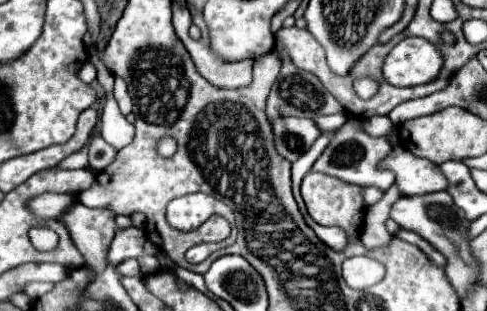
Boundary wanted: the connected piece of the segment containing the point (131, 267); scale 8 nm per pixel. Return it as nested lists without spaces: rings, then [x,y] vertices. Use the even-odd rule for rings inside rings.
[[[129,259],[125,263],[121,263],[121,267],[117,267],[117,271],[125,277],[133,277],[140,273],[140,266],[137,259]]]

